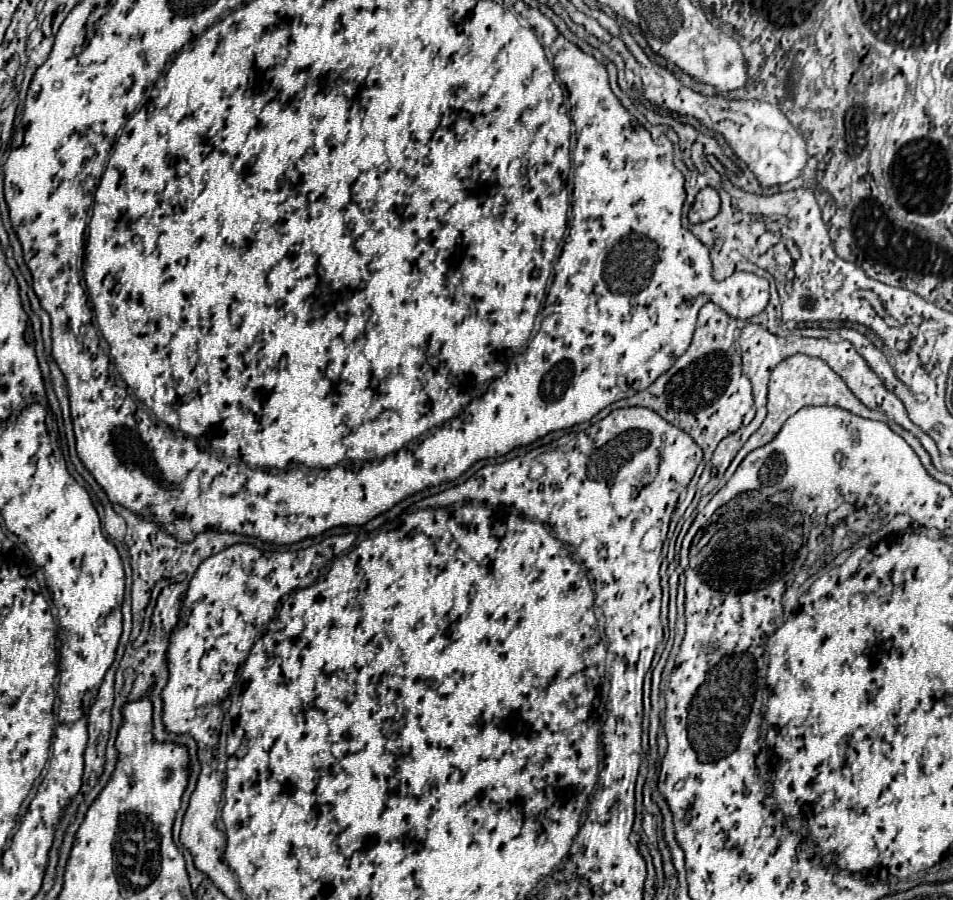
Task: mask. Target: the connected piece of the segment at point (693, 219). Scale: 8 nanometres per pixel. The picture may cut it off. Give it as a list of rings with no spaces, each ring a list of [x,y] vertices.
[[[706,187],[696,195],[696,201],[690,209],[690,223],[704,223],[708,219],[712,219],[714,215],[718,215],[720,211],[720,195],[716,193],[716,189]]]

